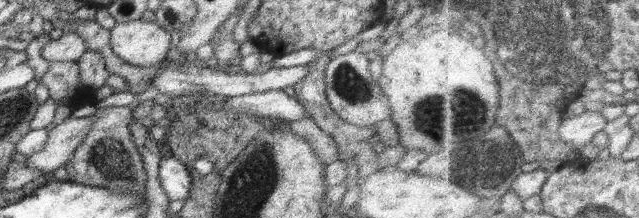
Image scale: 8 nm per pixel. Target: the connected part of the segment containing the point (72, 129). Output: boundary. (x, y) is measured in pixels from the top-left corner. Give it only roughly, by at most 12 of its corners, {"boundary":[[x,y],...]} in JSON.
{"boundary":[[63,118],[46,146],[26,156],[42,173],[67,166],[93,118]]}

